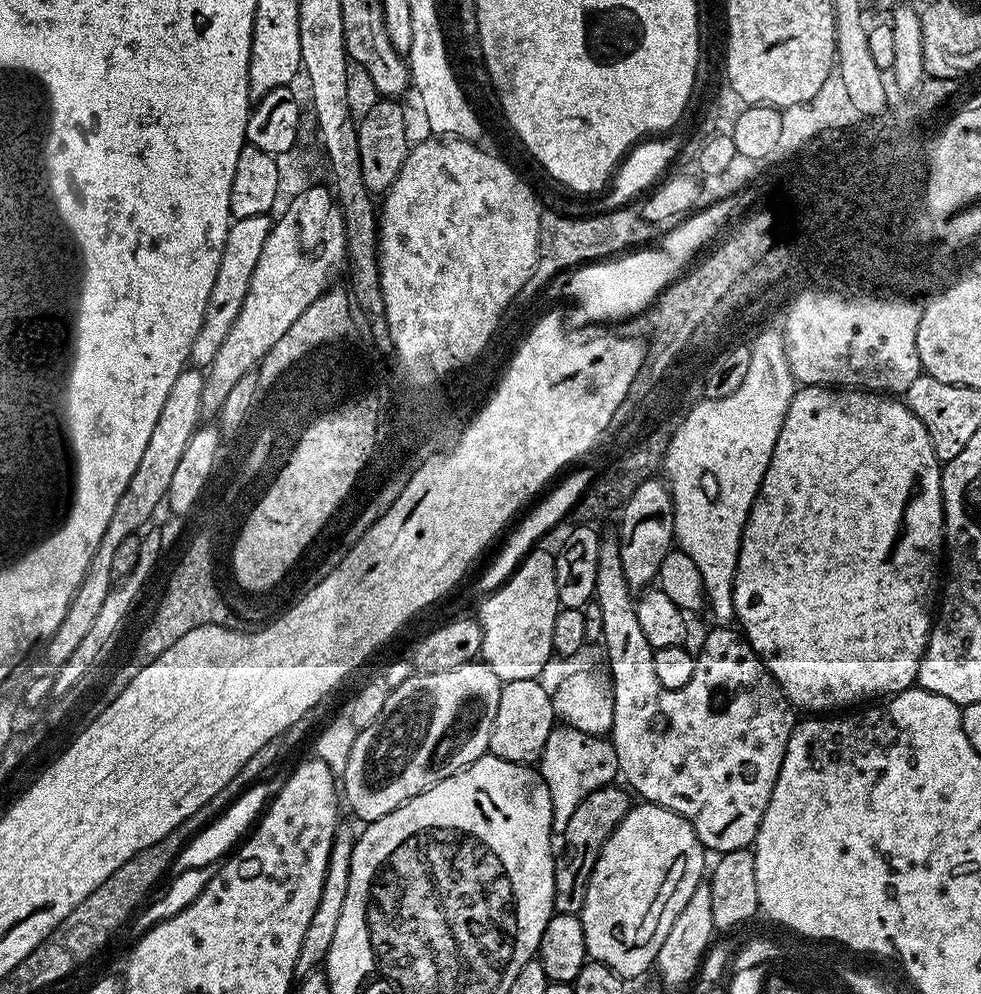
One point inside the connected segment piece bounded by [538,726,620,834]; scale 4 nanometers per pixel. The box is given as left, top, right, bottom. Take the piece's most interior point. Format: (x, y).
(573, 763)

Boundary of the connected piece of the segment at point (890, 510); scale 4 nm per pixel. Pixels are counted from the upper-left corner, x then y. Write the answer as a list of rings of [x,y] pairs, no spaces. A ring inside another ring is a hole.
[[[822,384],[797,387],[786,410],[782,430],[778,430],[778,442],[774,442],[770,466],[762,478],[762,486],[746,518],[732,587],[735,623],[749,646],[756,651],[756,657],[776,679],[776,685],[783,690],[784,697],[793,709],[805,708],[808,711],[805,713],[808,714],[828,714],[833,710],[844,710],[849,706],[859,705],[861,702],[891,698],[916,684],[920,660],[924,656],[928,635],[934,623],[934,601],[938,596],[936,567],[939,564],[941,567],[942,549],[945,547],[944,507],[940,493],[941,471],[942,462],[934,454],[934,446],[930,446],[926,426],[922,426],[922,422],[918,422],[908,405],[899,399],[888,394],[861,392]]]

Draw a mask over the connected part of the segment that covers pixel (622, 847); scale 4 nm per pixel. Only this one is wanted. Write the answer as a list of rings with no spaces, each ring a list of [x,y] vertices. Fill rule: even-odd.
[[[633,803],[610,838],[606,838],[586,886],[586,902],[579,918],[586,934],[589,957],[599,964],[605,964],[622,978],[640,976],[647,968],[649,971],[655,965],[658,950],[662,950],[662,942],[666,942],[666,934],[670,934],[670,926],[674,926],[674,918],[678,918],[690,894],[694,894],[694,890],[705,879],[704,856],[706,849],[690,822],[657,804]]]

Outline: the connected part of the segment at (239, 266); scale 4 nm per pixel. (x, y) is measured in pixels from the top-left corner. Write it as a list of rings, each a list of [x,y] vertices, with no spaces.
[[[265,214],[241,220],[233,219],[228,225],[222,262],[218,266],[218,278],[214,278],[204,321],[198,330],[198,338],[194,338],[192,343],[190,360],[195,367],[201,370],[207,369],[208,365],[214,362],[226,334],[230,334],[230,326],[234,326],[234,318],[238,318],[238,310],[242,310],[246,290],[250,290],[250,278],[254,278],[254,266],[258,266],[258,258],[262,258],[262,246],[266,246],[266,238],[273,223],[272,216]]]

